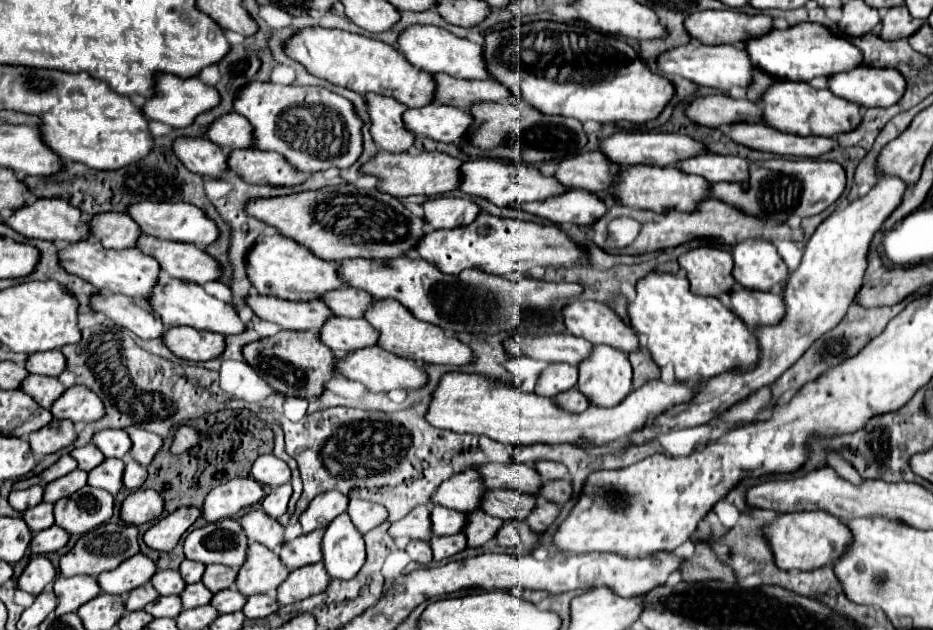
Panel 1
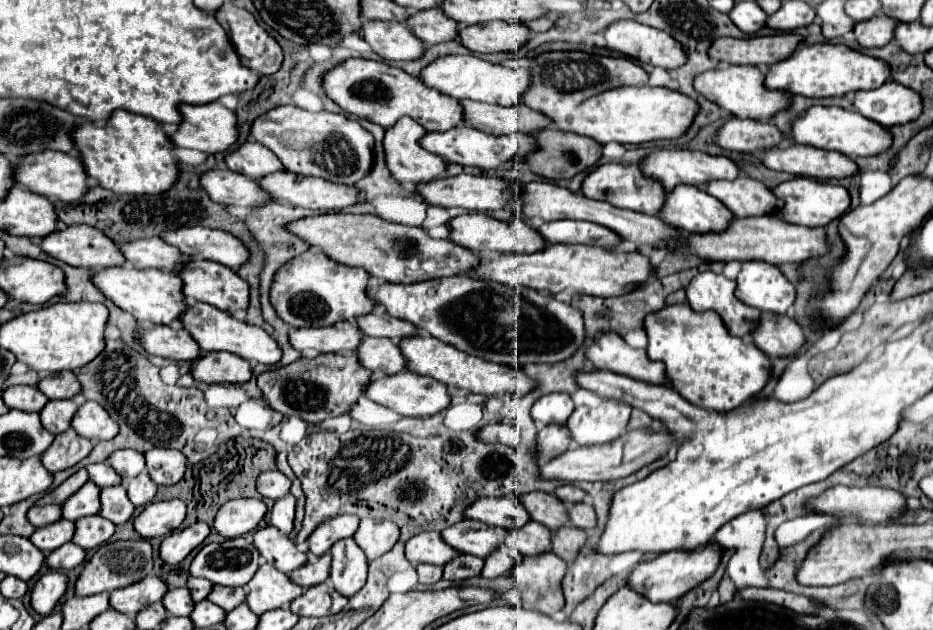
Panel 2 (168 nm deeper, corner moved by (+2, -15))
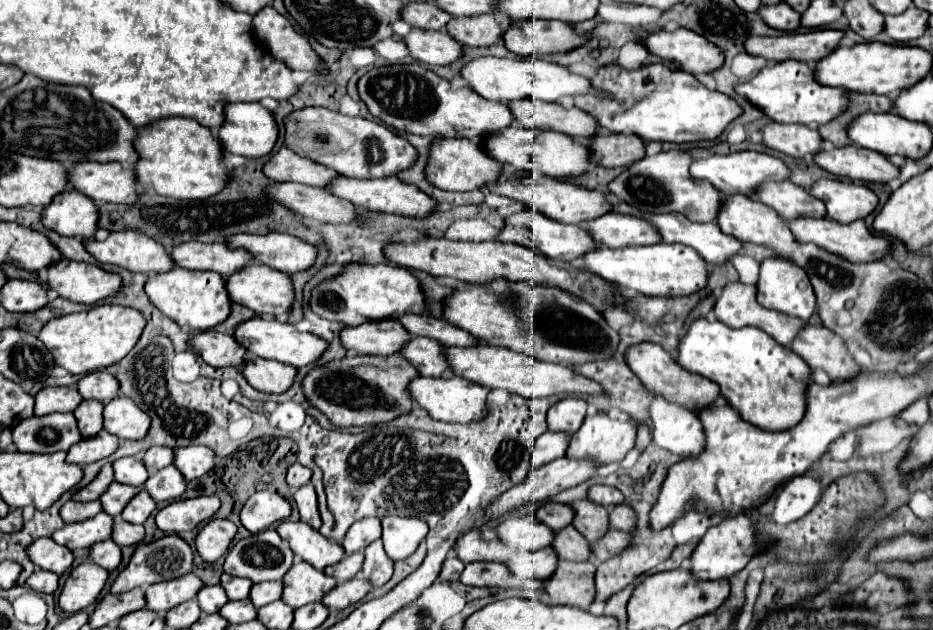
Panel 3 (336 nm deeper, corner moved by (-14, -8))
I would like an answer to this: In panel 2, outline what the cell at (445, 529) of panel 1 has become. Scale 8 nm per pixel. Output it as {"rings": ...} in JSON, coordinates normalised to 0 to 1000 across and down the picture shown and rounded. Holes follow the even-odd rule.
{"rings":[[[497,824],[474,843],[474,856],[478,856],[478,862],[484,862],[489,875],[510,881],[517,887],[527,881],[542,859],[542,852],[542,840],[521,833],[508,824]]]}

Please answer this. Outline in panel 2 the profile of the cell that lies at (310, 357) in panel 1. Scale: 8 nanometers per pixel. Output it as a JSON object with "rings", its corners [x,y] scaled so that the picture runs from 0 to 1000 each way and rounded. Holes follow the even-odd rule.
{"rings":[[[347,560],[341,570],[319,570],[317,576],[309,583],[300,583],[294,589],[285,589],[277,598],[277,614],[283,624],[283,633],[287,643],[307,659],[307,662],[322,662],[326,668],[332,668],[337,675],[371,659],[379,640],[390,627],[392,611],[401,602],[401,592],[397,586],[390,586],[384,573],[384,567],[377,563],[356,563]]]}

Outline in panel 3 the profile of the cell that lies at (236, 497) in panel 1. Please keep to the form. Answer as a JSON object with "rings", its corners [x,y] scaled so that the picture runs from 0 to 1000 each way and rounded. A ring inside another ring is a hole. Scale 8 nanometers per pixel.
{"rings":[[[279,778],[266,790],[257,813],[257,825],[264,841],[270,848],[287,838],[294,829],[300,829],[309,822],[313,813],[313,803],[307,790],[302,790],[296,781],[289,778]]]}

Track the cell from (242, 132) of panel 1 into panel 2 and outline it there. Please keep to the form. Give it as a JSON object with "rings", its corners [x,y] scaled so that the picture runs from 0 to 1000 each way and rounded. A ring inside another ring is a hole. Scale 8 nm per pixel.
{"rings":[[[262,227],[253,240],[242,246],[242,265],[247,271],[259,275],[272,287],[283,284],[285,278],[307,271],[307,265],[300,259],[300,252],[283,230],[279,227]]]}

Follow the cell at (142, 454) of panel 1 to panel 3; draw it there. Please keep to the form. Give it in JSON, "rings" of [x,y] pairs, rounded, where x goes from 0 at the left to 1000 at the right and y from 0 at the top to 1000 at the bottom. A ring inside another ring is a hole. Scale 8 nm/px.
{"rings":[[[199,708],[186,714],[186,740],[199,762],[219,756],[229,740],[229,717],[223,708]]]}

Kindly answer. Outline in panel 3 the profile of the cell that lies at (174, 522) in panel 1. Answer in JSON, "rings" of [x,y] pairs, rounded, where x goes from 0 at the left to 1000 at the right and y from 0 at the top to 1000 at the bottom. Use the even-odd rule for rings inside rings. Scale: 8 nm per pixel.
{"rings":[[[227,822],[210,851],[210,876],[219,892],[232,892],[253,851],[253,835],[247,825]]]}

